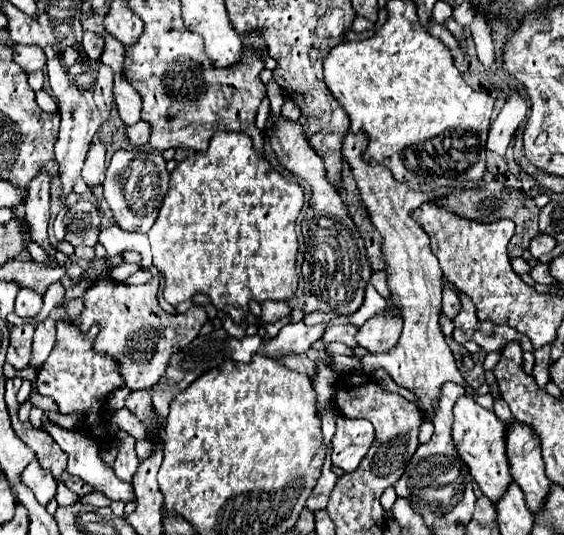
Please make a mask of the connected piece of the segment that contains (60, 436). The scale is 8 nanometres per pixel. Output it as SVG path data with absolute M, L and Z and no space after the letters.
M47 423L45 431L49 431L49 435L55 439L55 443L69 455L69 463L67 463L67 473L69 475L77 475L81 477L85 483L89 483L91 487L95 487L99 493L103 493L105 497L109 497L111 501L133 501L133 487L131 483L121 481L111 467L107 467L99 455L99 445L97 441L93 441L93 437L85 437L85 433L77 433L77 429L63 429L55 423Z

